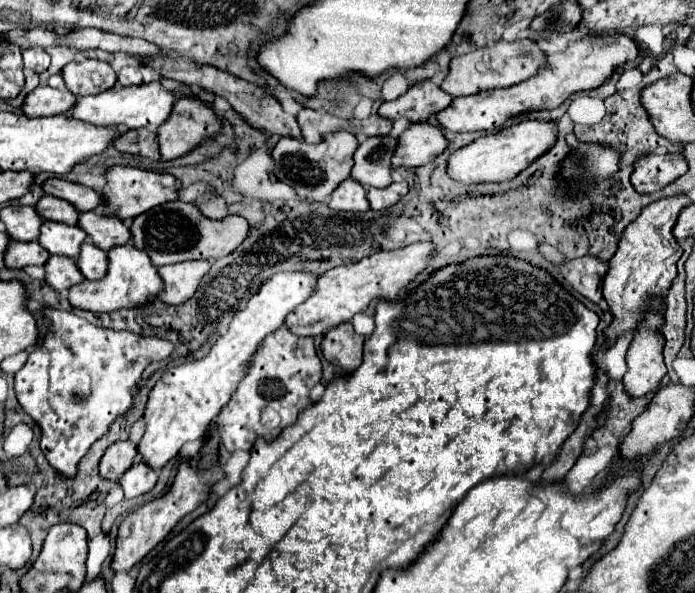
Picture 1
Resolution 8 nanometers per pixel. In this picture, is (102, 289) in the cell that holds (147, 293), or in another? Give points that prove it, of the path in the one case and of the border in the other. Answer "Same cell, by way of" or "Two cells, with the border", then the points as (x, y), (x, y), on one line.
Same cell, by way of (120, 261)

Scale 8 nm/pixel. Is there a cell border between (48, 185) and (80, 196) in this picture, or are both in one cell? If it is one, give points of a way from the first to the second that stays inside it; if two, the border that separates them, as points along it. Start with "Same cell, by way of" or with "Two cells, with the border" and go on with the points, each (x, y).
Same cell, by way of (57, 183)

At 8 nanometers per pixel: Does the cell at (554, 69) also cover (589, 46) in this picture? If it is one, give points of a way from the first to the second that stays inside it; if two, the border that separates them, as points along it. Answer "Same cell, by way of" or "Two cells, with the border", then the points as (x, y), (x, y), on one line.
Same cell, by way of (571, 59)

